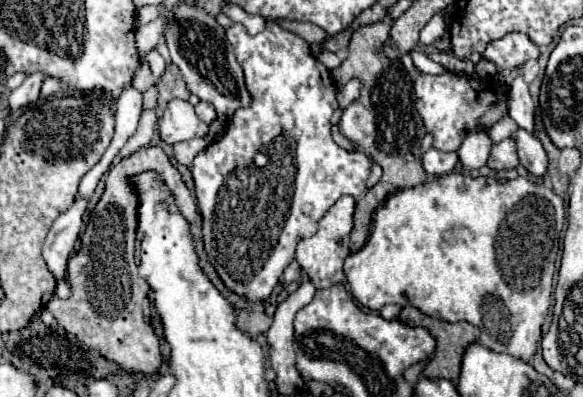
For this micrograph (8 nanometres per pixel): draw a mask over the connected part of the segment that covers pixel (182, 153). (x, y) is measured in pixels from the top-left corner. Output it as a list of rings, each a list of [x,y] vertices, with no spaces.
[[[199,137],[199,139],[191,139],[191,141],[179,142],[173,145],[174,157],[177,157],[179,163],[191,167],[193,157],[195,157],[199,151],[203,151],[207,145],[209,145],[209,141],[203,139],[203,137]]]

